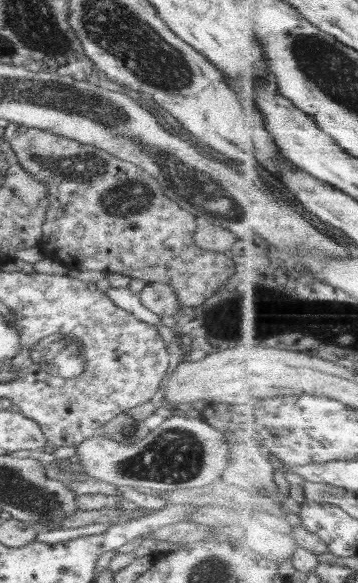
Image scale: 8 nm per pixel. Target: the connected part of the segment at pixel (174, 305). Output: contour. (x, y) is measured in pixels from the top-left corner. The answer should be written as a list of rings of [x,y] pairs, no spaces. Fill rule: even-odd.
[[[149,283],[138,295],[143,307],[159,317],[174,317],[181,309],[181,300],[177,298],[173,287],[165,283]]]

